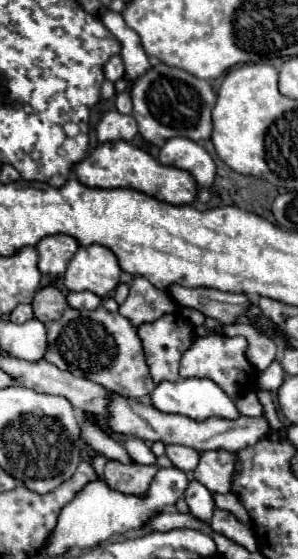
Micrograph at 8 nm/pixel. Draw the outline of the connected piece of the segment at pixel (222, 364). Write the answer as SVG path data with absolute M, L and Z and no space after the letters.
M213 332L207 336L197 336L191 348L183 354L181 360L181 378L209 378L219 384L231 400L237 400L245 390L249 390L253 382L253 366L249 364L247 356L247 340L243 336L223 336L221 332Z

